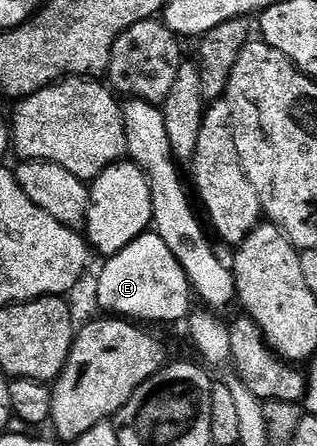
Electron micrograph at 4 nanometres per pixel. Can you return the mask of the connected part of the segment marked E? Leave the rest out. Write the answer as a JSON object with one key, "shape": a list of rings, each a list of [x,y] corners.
{"shape":[[[156,232],[141,234],[130,246],[112,255],[106,262],[109,263],[102,268],[101,279],[97,282],[97,302],[105,309],[102,311],[142,323],[184,323],[188,319],[191,313],[189,278],[179,260],[171,256],[171,248],[163,244]]]}

